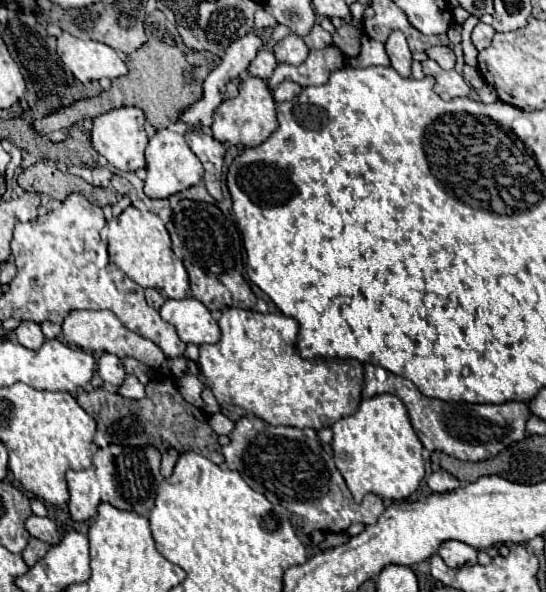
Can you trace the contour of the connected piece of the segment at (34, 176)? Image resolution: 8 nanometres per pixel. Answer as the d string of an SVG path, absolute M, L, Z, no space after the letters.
M42 160L24 169L18 176L19 186L26 192L37 193L40 197L38 215L45 216L51 210L57 210L67 194L79 192L91 202L99 202L101 206L113 204L113 190L99 190L85 182L79 176L73 176L69 172L62 172L49 160Z

